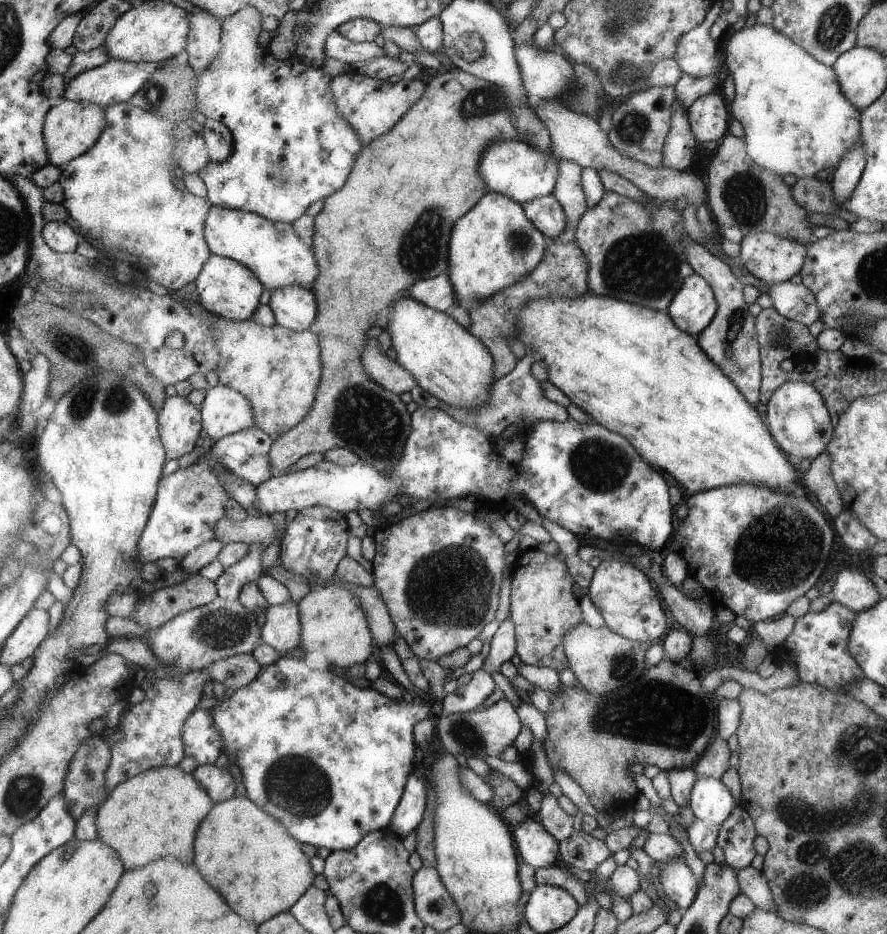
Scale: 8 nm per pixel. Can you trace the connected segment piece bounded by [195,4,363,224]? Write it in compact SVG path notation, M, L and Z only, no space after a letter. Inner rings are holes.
M251 4L236 10L229 18L226 18L220 27L219 54L198 77L195 109L197 112L201 112L206 119L221 121L230 130L232 134L232 152L229 153L229 156L225 158L224 161L216 163L209 160L198 172L197 176L199 176L205 184L205 199L211 205L225 207L226 209L249 211L258 215L260 214L263 218L273 222L277 221L278 223L289 224L299 218L312 202L328 197L344 185L348 174L352 170L353 164L355 164L356 156L363 146L356 132L352 129L352 126L346 121L346 118L336 110L336 102L330 92L330 83L332 82L333 75L326 73L322 67L306 65L305 62L294 55L283 61L273 59L267 49L257 45L257 36L259 36L261 30L261 24L259 23L260 18L260 12L251 6Z

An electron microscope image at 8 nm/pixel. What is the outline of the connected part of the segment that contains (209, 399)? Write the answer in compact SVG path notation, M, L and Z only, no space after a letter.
M228 386L207 387L199 409L203 431L214 441L240 430L255 428L248 398Z

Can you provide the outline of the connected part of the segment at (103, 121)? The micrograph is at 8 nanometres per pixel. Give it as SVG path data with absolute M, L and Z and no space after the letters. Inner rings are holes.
M64 99L61 104L49 110L46 116L44 137L48 146L50 163L64 168L72 160L91 150L107 128L108 114L106 107L87 101L77 102Z

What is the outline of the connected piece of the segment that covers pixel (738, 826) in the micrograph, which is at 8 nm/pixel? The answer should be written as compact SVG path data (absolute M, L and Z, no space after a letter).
M738 804L718 827L716 844L723 851L727 866L737 870L749 865L756 854L753 850L756 830L750 814Z

